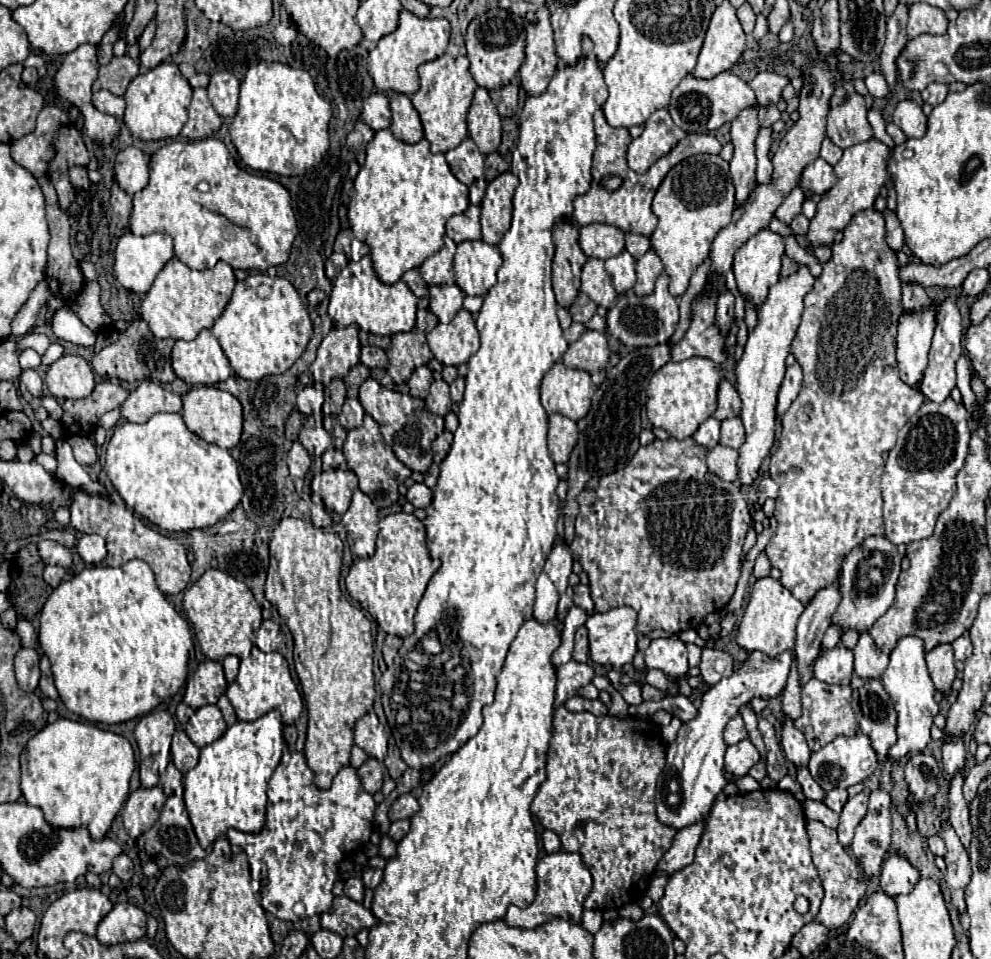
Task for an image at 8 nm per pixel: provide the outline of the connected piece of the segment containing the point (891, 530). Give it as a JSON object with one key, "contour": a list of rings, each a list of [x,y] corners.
{"contour":[[[947,397],[943,403],[927,401],[923,407],[901,427],[897,445],[889,451],[885,471],[881,477],[883,487],[883,517],[885,537],[895,545],[907,545],[911,541],[927,539],[933,535],[937,517],[951,503],[957,483],[955,477],[961,471],[971,433],[967,429],[969,413],[961,401]]]}

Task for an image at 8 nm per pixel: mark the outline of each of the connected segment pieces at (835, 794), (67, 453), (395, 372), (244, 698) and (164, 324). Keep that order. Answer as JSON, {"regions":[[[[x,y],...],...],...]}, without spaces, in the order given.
{"regions":[[[[833,789],[833,791],[827,793],[827,797],[825,797],[823,803],[825,803],[829,809],[833,809],[835,813],[841,813],[841,809],[843,809],[847,797],[849,797],[849,795],[847,795],[845,789]]],[[[65,439],[57,441],[57,449],[55,449],[55,457],[59,461],[59,467],[55,471],[55,475],[69,483],[73,489],[79,489],[83,493],[89,493],[89,495],[109,495],[109,491],[99,483],[99,481],[93,481],[89,477],[89,473],[85,471],[83,465],[79,465],[73,457],[73,451],[69,447],[69,443]]],[[[413,329],[409,333],[397,333],[391,337],[391,347],[387,349],[389,369],[387,373],[393,377],[395,383],[403,383],[411,377],[417,365],[427,365],[433,355],[427,343],[419,337]]],[[[253,647],[251,655],[241,661],[241,669],[237,679],[227,687],[227,699],[231,701],[235,715],[239,721],[255,721],[271,709],[281,711],[281,719],[285,725],[295,725],[303,711],[303,699],[299,695],[297,685],[291,679],[289,665],[281,653],[263,653]]],[[[171,259],[155,277],[153,287],[141,303],[141,317],[147,321],[157,339],[185,339],[191,341],[201,329],[211,329],[215,319],[223,313],[235,287],[233,269],[227,263],[217,263],[215,269],[193,271],[179,259]]]]}

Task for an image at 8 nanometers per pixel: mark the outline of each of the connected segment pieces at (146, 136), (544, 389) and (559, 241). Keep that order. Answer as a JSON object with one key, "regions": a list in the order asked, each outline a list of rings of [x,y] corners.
{"regions":[[[[161,63],[155,69],[137,75],[125,93],[127,109],[125,109],[125,125],[133,137],[143,141],[159,141],[159,139],[173,139],[181,133],[183,125],[187,123],[187,107],[191,103],[191,85],[179,73],[175,63]]],[[[557,363],[547,371],[541,385],[541,403],[547,413],[559,413],[573,421],[587,415],[595,385],[589,373]]],[[[557,223],[553,229],[553,239],[555,239],[553,291],[555,291],[557,303],[569,309],[577,299],[577,293],[581,287],[579,277],[587,257],[579,247],[579,227]]]]}

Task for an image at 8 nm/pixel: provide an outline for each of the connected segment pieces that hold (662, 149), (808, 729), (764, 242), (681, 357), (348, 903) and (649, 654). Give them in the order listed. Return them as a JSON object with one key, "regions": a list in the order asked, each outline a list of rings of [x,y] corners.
{"regions":[[[[667,109],[655,111],[645,123],[645,131],[629,145],[629,167],[637,173],[645,173],[657,159],[667,155],[685,137],[687,131],[673,123]]],[[[811,677],[801,689],[801,705],[803,713],[795,719],[795,727],[805,735],[811,751],[819,751],[839,735],[853,737],[857,733],[857,721],[851,709],[851,687],[829,685]]],[[[761,229],[755,237],[751,237],[747,243],[743,243],[737,249],[735,261],[733,261],[733,273],[735,273],[737,289],[755,307],[765,303],[771,285],[775,285],[779,281],[779,269],[781,269],[781,255],[783,253],[785,253],[783,237],[773,233],[773,231],[769,231],[769,229]]],[[[695,299],[691,303],[691,325],[683,339],[673,347],[673,361],[685,361],[689,357],[709,357],[715,363],[725,361],[725,337],[719,335],[719,329],[713,325],[715,301],[717,299],[711,299],[711,303],[707,303],[707,299]]],[[[345,895],[335,897],[333,913],[321,915],[321,927],[327,931],[335,931],[341,937],[355,937],[361,929],[369,929],[377,923],[373,913],[365,909],[361,903],[347,899]]],[[[653,639],[645,651],[645,665],[663,671],[667,677],[685,675],[689,671],[685,643],[679,639]]]]}

